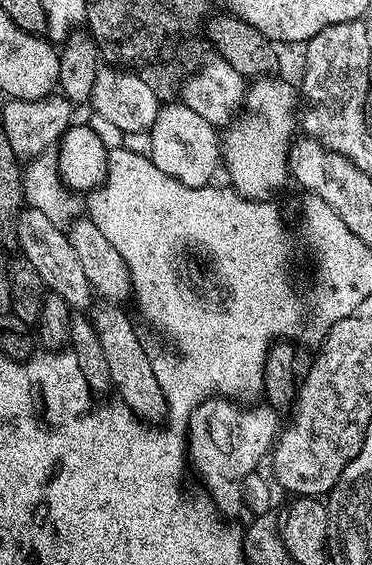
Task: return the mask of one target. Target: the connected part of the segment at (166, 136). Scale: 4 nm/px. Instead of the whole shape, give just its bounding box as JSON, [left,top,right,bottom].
[149,101,221,188]

